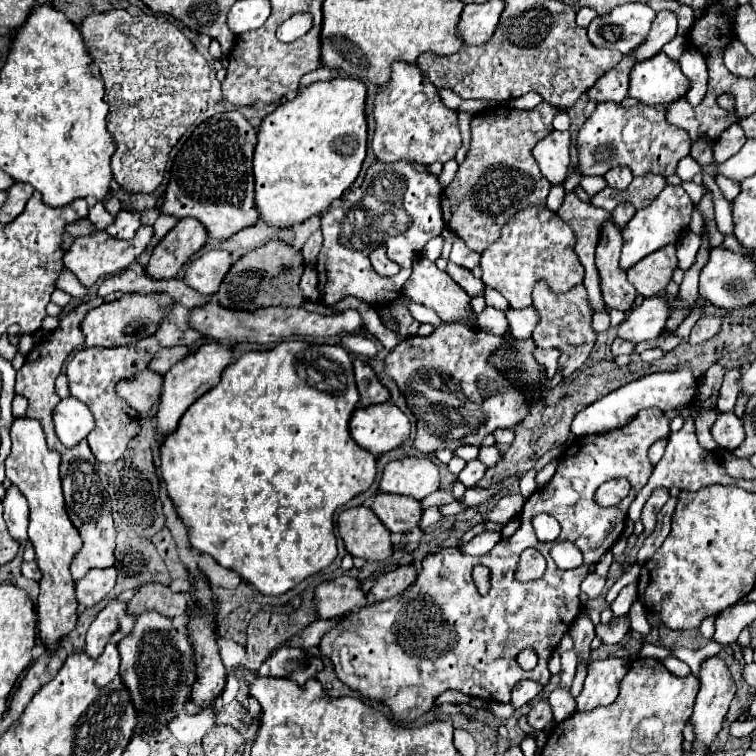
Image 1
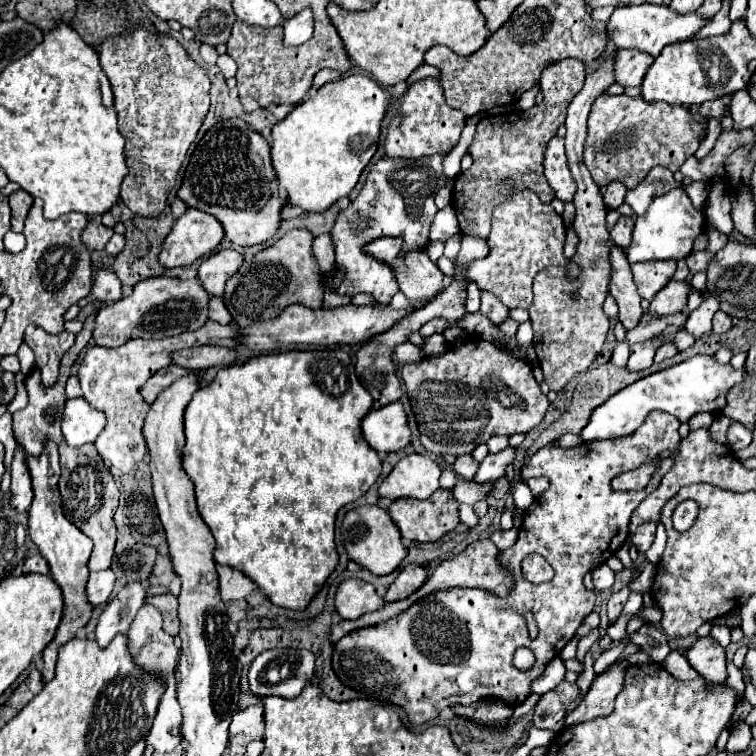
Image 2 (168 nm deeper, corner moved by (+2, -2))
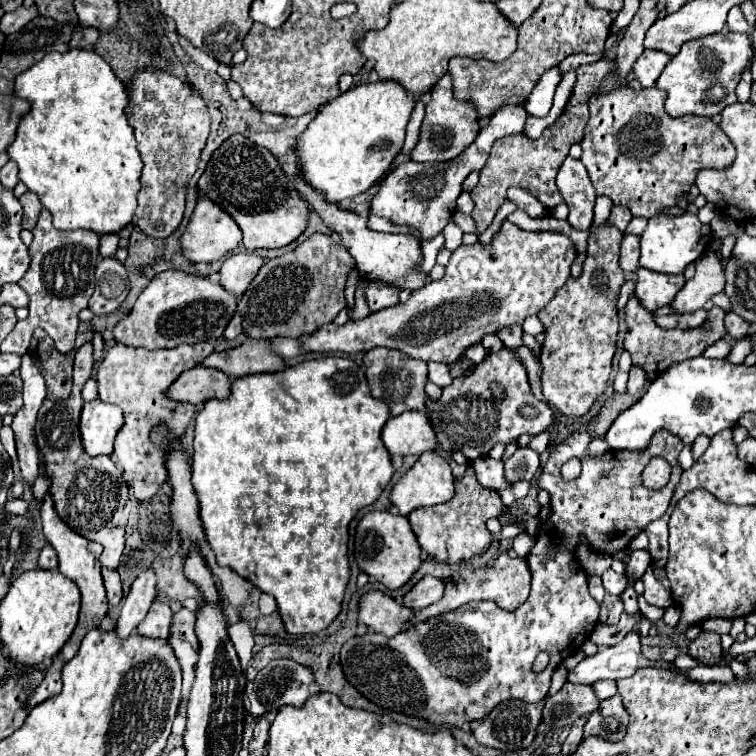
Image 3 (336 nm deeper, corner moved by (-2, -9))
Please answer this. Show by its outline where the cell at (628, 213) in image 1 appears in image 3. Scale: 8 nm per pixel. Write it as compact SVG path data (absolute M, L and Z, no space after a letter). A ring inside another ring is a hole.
M624 235L622 253L620 253L620 267L626 273L634 273L638 269L638 259L640 259L640 239L636 235Z

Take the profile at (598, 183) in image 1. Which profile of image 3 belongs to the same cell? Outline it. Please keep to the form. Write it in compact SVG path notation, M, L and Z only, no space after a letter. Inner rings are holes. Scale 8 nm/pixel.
M605 195L597 196L594 207L594 217L592 227L595 228L608 220L613 202Z

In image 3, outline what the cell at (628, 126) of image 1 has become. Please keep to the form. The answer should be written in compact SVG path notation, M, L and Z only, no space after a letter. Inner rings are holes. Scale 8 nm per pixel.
M628 85L612 89L604 95L596 95L590 99L590 119L586 127L586 135L582 139L582 157L590 181L598 195L606 195L614 201L614 205L624 205L632 211L634 217L652 219L660 215L666 207L676 207L678 197L690 191L696 181L698 171L702 169L728 169L734 163L736 147L724 135L724 131L712 123L710 117L670 117L664 111L664 101L668 93L650 87L634 91Z

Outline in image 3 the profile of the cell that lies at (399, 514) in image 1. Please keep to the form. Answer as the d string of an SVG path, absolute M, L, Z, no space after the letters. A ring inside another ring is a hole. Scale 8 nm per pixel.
M468 463L466 473L456 483L456 495L448 503L416 509L412 511L412 515L408 515L408 519L410 519L412 531L418 537L422 551L426 551L430 557L434 557L440 563L454 565L486 553L492 543L492 535L486 529L486 521L490 517L502 517L506 513L508 513L508 507L502 503L500 495L492 489L482 487L474 475L472 465Z

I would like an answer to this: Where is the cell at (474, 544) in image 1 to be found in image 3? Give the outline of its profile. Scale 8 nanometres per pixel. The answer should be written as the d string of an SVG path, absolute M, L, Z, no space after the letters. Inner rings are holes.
M500 553L492 567L484 567L484 569L458 569L452 575L452 579L446 581L444 597L438 603L434 603L432 607L426 607L426 609L420 611L420 621L426 621L428 617L436 617L436 615L454 611L454 609L462 607L468 601L480 601L480 599L482 601L494 601L500 607L504 607L506 611L514 611L528 597L530 581L532 581L532 573L530 573L530 567L528 567L526 559L522 559L522 557L512 559L510 555Z

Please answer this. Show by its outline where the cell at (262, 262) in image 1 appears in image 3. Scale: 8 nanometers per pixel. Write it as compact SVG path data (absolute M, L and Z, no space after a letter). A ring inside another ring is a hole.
M314 233L294 251L266 261L252 281L252 287L248 287L238 303L238 315L242 317L244 333L254 339L298 339L302 335L316 333L322 325L332 323L332 319L346 307L344 285L354 267L356 261L346 247L332 235L322 233Z

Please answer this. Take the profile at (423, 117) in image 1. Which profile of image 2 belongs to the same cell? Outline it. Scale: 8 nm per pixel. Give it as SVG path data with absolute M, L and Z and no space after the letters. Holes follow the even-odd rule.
M432 78L416 80L414 84L410 84L410 88L404 92L398 104L400 112L398 116L392 118L386 130L384 152L388 158L420 158L434 154L446 156L458 144L466 116L464 112L456 112L446 104L442 88L436 80Z

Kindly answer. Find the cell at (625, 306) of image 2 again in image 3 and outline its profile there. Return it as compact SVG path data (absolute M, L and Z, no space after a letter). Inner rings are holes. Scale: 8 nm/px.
M636 295L630 297L624 313L626 313L626 325L628 325L624 347L632 355L634 365L644 369L648 381L654 381L660 373L664 373L674 363L700 357L706 347L710 347L712 343L716 343L718 339L722 339L726 335L724 311L720 311L718 307L714 307L714 319L706 317L706 321L694 329L662 329L662 327L658 327L654 323L652 313L644 311L644 307L640 307L640 301L636 299Z

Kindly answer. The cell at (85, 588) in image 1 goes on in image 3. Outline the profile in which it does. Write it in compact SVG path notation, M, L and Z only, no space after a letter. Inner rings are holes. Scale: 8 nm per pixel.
M102 569L102 577L104 577L106 593L108 593L108 603L118 605L122 601L122 595L124 595L118 571L116 569Z

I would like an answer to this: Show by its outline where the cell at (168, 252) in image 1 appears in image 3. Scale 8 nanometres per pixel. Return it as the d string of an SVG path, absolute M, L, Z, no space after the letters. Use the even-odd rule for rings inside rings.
M200 197L196 203L196 209L192 213L192 219L182 235L182 251L184 257L190 259L192 263L214 263L222 259L226 253L234 251L242 241L242 231L238 223L212 199Z

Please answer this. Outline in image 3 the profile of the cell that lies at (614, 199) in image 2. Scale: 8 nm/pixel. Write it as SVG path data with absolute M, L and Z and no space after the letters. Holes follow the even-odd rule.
M614 205L608 221L624 233L624 231L626 231L626 227L628 227L628 223L630 223L630 219L632 219L632 213L630 213L626 207L616 207L616 205Z

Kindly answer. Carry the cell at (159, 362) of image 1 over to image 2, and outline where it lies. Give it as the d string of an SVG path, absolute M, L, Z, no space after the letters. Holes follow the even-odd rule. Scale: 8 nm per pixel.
M198 346L170 354L172 364L190 370L208 370L212 366L228 366L236 360L236 352L224 346Z

